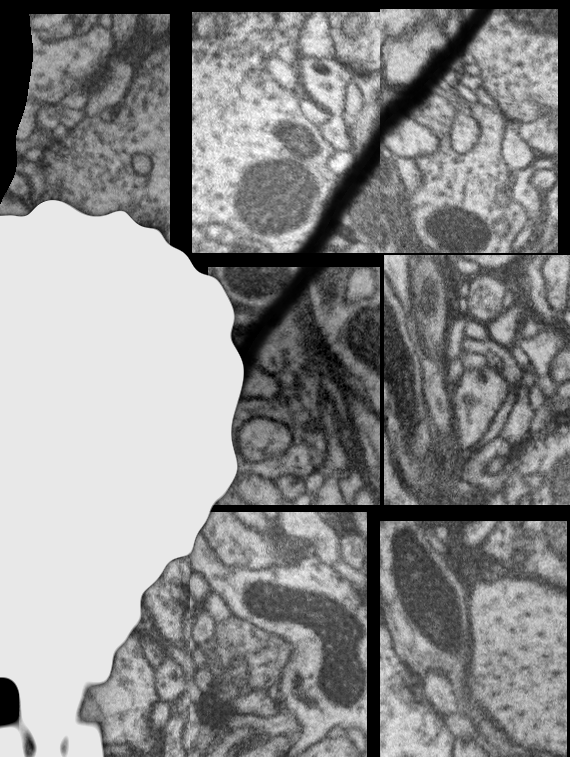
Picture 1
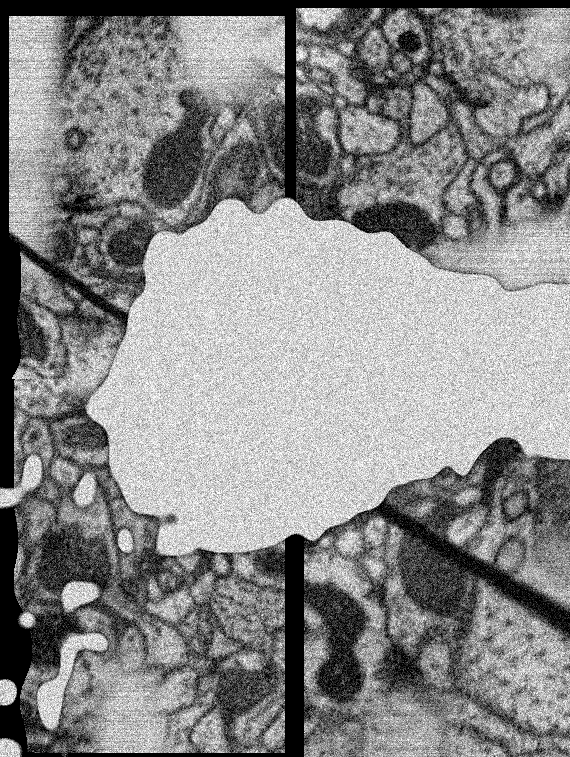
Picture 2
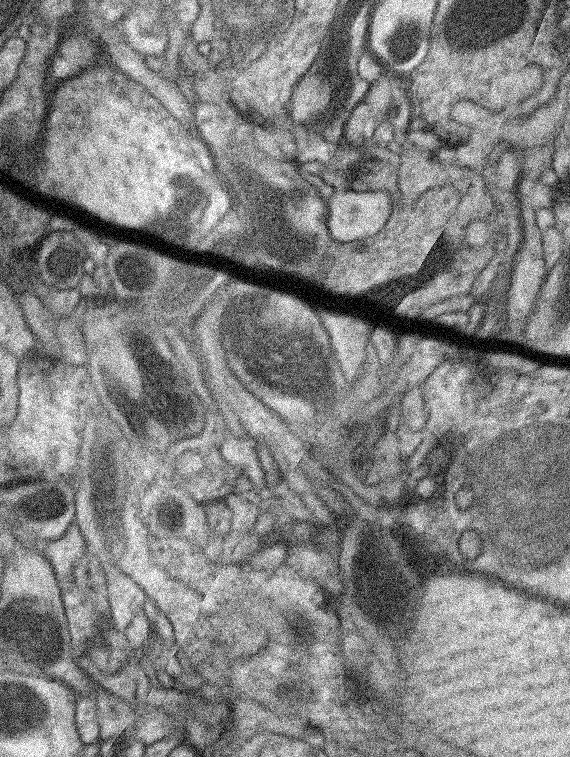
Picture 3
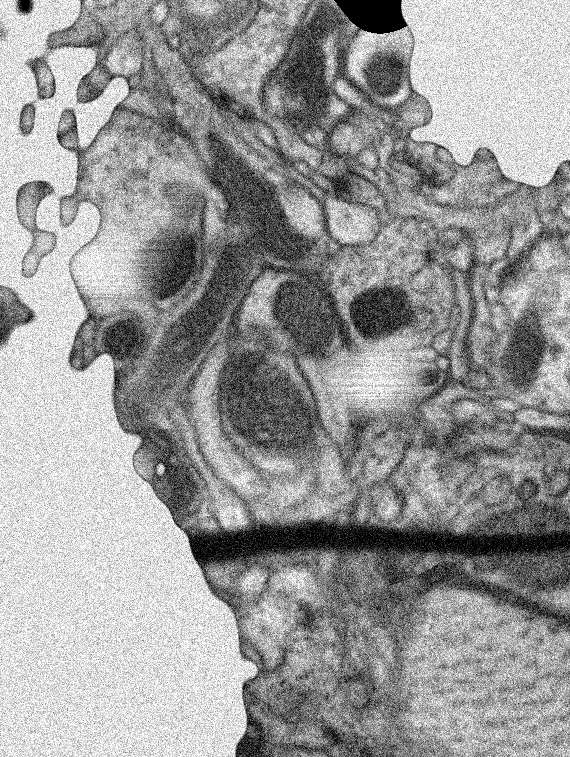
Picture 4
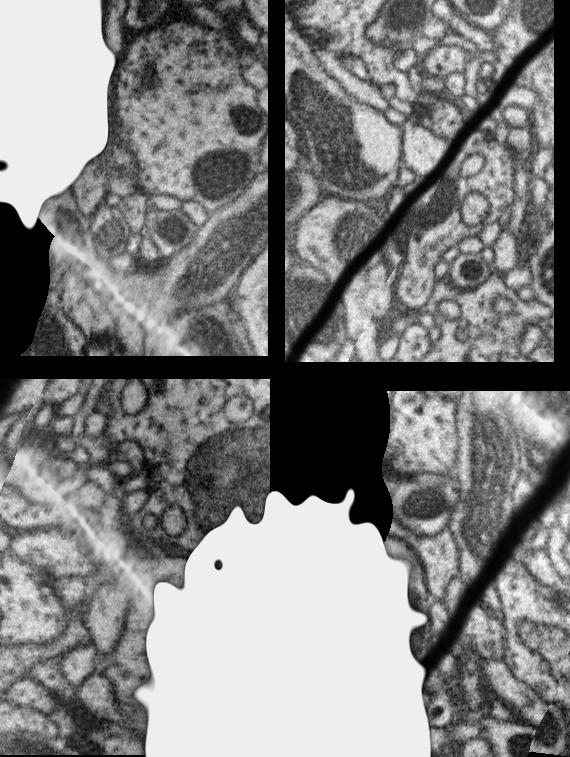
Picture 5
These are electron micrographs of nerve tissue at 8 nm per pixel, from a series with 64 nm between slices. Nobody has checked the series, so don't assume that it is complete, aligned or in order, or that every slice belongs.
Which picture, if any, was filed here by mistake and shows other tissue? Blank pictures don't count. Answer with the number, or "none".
none

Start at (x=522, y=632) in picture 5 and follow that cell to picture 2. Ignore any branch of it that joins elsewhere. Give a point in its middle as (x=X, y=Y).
(x=249, y=613)

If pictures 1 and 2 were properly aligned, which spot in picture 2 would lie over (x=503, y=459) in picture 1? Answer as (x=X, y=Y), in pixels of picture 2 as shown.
(x=499, y=461)

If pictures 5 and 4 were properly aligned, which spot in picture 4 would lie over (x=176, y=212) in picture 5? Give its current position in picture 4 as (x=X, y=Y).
(x=120, y=317)

